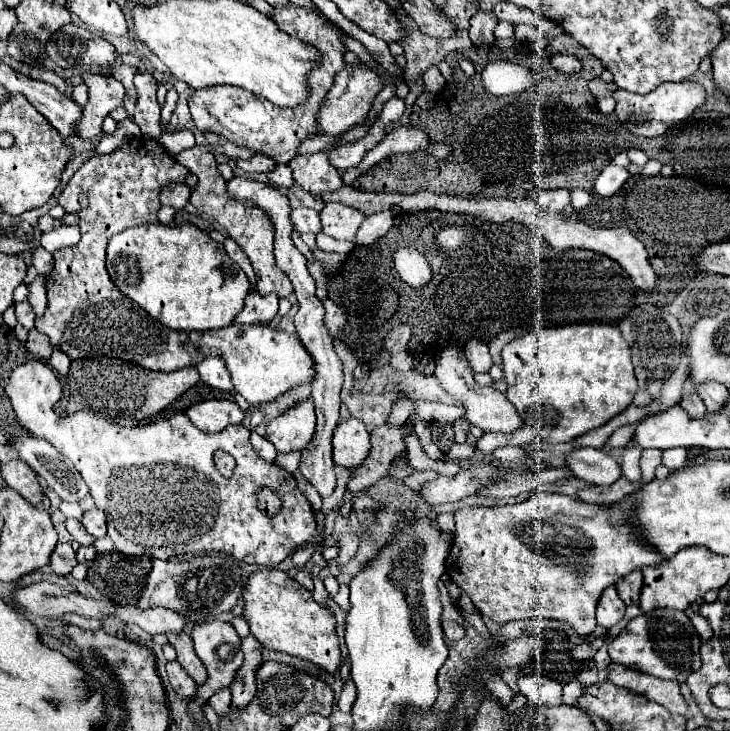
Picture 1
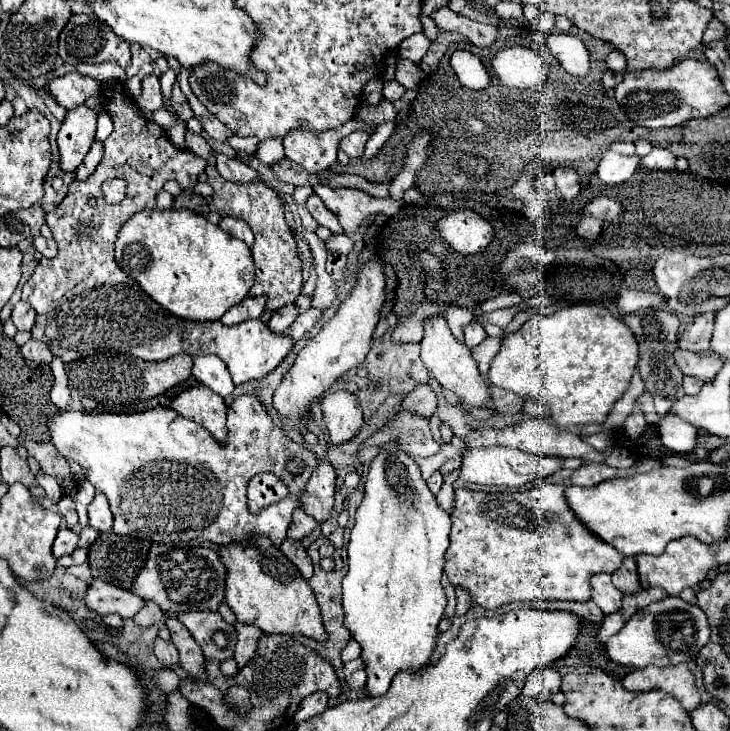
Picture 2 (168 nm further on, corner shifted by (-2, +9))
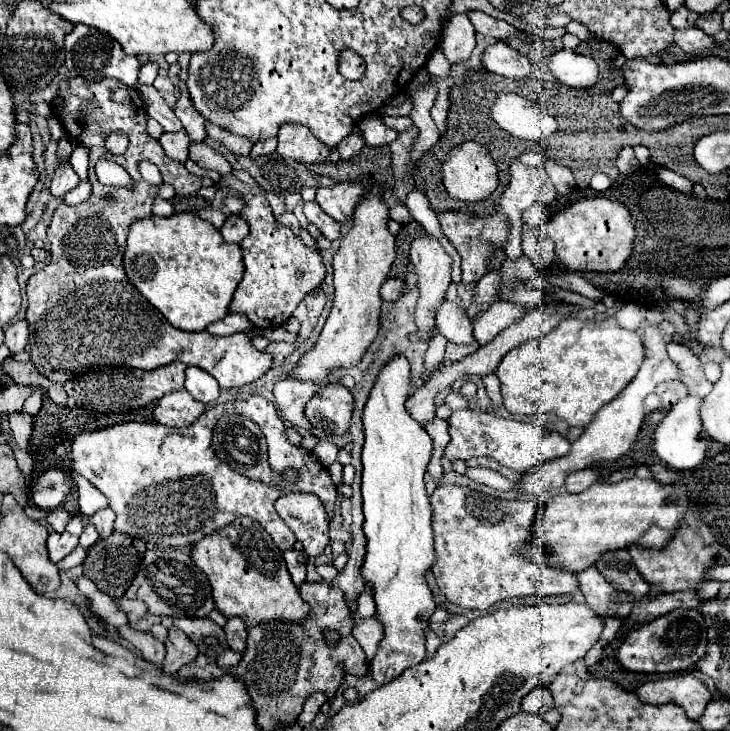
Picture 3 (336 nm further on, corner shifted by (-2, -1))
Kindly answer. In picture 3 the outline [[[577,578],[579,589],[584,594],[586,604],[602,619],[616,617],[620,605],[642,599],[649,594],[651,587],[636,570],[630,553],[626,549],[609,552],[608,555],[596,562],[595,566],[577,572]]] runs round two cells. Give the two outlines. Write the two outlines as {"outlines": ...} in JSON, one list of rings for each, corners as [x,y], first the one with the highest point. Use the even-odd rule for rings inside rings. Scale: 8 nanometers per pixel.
{"outlines":[[[[622,549],[609,552],[608,555],[595,563],[595,567],[613,589],[626,591],[627,593],[632,594],[635,600],[642,599],[642,597],[649,594],[651,586],[642,578],[642,575],[638,573],[638,570],[636,570],[628,550]]],[[[595,566],[577,572],[577,578],[579,589],[584,594],[586,604],[602,619],[616,617],[620,605],[635,601],[632,594],[613,589]]]]}

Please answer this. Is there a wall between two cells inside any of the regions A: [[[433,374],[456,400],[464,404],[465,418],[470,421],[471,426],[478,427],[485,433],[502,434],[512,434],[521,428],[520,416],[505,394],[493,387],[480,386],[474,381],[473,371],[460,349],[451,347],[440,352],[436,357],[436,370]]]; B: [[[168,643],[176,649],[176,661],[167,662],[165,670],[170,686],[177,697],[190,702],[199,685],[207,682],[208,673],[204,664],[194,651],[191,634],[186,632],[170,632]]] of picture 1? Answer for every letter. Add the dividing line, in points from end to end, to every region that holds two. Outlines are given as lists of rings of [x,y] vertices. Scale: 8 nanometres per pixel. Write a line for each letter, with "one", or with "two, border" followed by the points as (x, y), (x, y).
A: one
B: two, border (177, 660), (184, 671), (198, 685)

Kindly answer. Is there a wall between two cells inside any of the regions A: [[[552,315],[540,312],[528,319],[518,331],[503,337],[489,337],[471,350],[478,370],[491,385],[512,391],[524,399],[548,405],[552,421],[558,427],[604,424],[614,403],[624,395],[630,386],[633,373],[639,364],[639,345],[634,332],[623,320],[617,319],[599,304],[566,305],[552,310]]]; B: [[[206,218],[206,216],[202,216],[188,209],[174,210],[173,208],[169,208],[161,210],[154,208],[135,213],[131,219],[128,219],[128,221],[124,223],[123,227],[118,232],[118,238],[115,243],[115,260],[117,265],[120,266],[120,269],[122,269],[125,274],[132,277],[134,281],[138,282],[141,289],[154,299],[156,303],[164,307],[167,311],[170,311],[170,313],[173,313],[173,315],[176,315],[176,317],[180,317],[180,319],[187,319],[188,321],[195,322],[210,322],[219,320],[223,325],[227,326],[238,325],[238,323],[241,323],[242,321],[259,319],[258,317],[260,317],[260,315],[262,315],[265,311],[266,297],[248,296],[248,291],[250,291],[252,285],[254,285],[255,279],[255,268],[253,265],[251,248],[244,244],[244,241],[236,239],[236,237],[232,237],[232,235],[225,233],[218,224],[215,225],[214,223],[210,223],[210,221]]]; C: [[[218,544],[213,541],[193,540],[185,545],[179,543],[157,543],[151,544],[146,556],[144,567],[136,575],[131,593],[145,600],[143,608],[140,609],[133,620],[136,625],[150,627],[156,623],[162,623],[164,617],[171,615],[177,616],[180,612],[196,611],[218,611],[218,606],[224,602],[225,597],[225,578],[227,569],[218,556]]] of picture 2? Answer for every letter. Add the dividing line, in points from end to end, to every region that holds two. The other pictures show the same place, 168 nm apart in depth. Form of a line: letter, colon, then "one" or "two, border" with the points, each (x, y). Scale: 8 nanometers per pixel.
A: two, border (505, 336), (502, 339), (499, 350), (489, 364), (486, 376)
B: two, border (247, 296), (234, 304), (219, 320)
C: two, border (145, 600), (152, 600), (166, 615)

